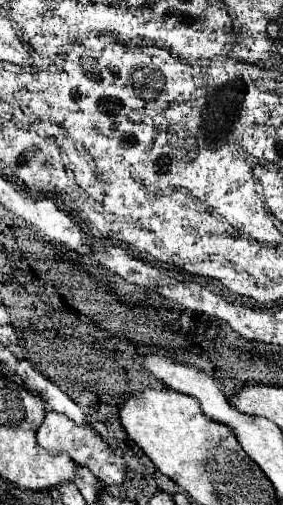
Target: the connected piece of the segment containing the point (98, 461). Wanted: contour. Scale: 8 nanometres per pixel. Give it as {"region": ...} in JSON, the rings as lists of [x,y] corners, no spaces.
{"region":[[[46,412],[44,422],[40,424],[40,428],[36,430],[36,440],[42,448],[54,450],[54,452],[66,452],[76,464],[86,466],[100,482],[104,482],[106,486],[112,484],[122,484],[126,480],[126,464],[122,458],[116,458],[114,450],[102,440],[102,436],[98,432],[94,432],[90,426],[80,426],[74,420],[70,420],[64,414],[58,412]]]}

